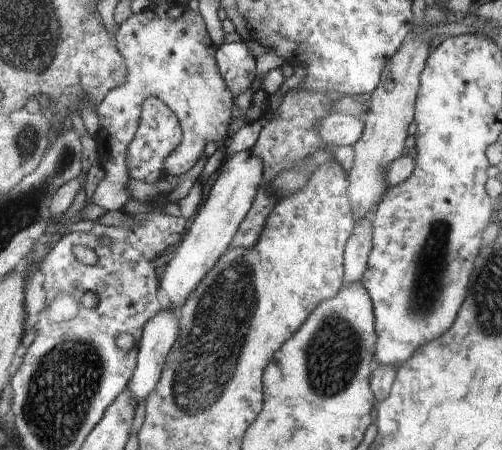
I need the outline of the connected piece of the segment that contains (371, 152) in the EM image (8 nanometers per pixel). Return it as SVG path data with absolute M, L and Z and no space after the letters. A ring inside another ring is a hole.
M419 31L411 33L407 44L399 47L399 56L387 65L387 72L383 72L383 84L378 84L377 90L371 94L368 102L367 119L364 122L361 138L353 145L355 162L350 173L350 188L348 197L352 211L355 212L355 223L365 215L373 213L375 204L389 188L385 184L386 166L393 163L402 155L407 138L407 127L414 122L414 108L417 106L418 92L421 90L421 74L429 62L429 35L422 35Z

